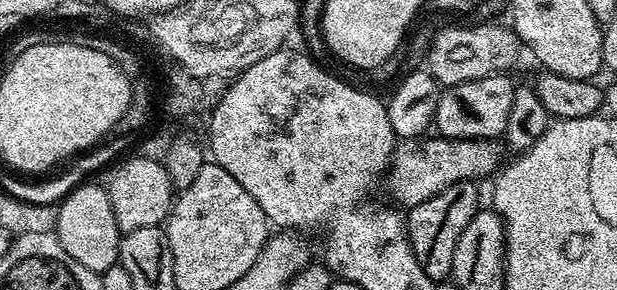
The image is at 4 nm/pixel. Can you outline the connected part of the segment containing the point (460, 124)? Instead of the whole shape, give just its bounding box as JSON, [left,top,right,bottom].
[435,74,517,140]

